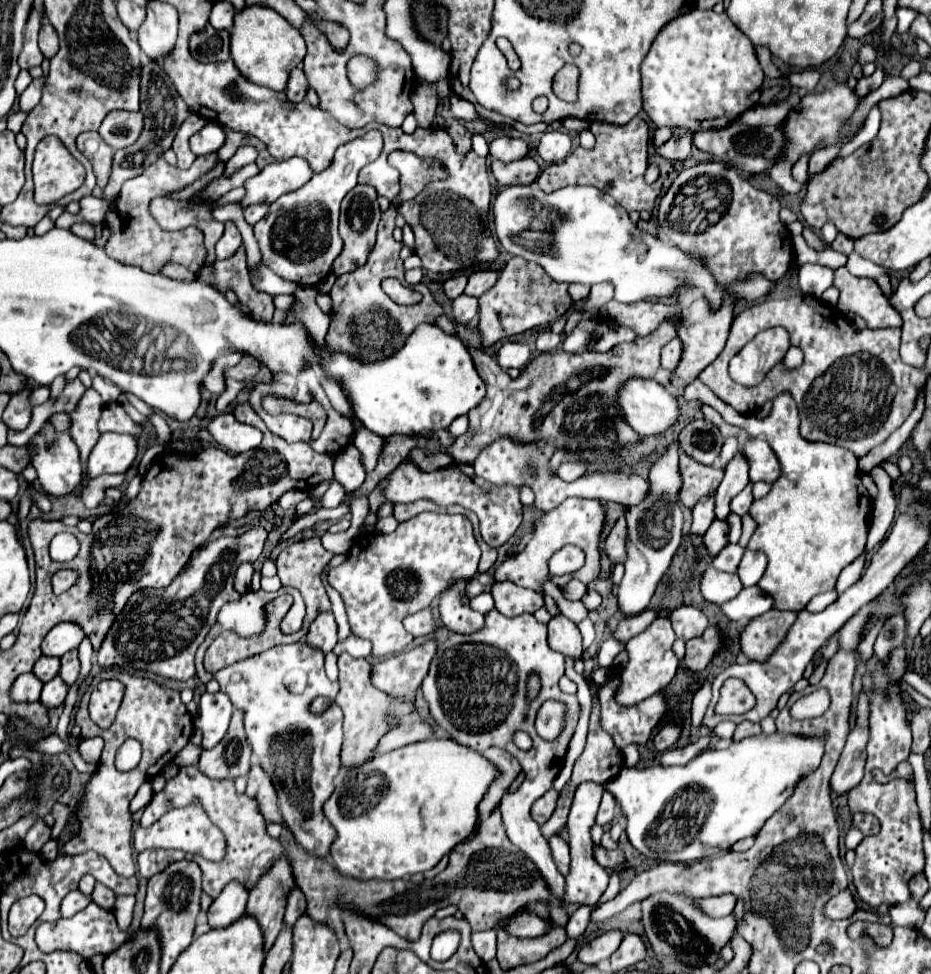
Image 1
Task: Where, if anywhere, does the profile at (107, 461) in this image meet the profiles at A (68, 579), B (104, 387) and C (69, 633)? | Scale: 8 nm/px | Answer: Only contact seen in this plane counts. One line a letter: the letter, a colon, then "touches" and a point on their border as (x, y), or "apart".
A: apart
B: apart
C: apart

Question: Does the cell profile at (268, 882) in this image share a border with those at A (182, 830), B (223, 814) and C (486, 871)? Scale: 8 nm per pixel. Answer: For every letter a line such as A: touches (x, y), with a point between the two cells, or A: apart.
A: apart
B: touches (267, 871)
C: touches (290, 868)

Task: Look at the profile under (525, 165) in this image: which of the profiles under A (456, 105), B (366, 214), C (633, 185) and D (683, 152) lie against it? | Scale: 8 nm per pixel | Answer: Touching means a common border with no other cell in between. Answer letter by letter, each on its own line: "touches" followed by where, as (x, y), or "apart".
A: apart
B: apart
C: touches (537, 177)
D: apart

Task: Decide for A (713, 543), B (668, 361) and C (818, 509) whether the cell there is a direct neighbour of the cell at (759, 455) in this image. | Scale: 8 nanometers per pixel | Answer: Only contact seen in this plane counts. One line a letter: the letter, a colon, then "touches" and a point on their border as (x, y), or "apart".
A: apart
B: apart
C: touches (774, 453)

